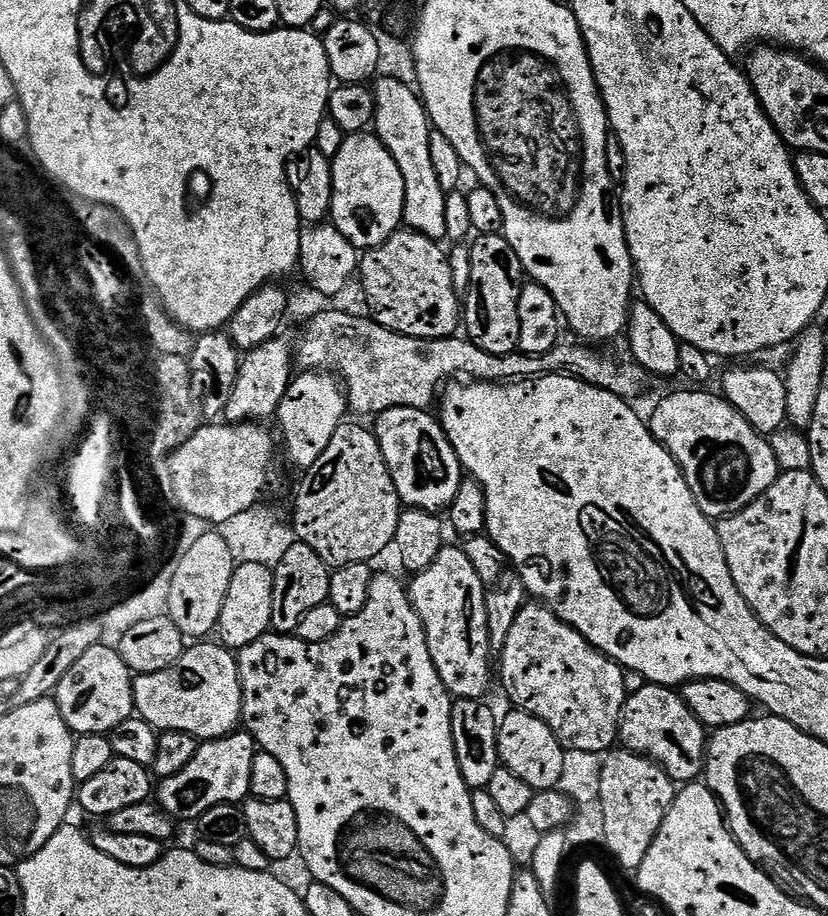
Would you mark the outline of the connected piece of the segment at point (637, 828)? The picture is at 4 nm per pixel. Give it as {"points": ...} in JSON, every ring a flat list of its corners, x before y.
{"points":[[627,750,616,751,609,751,603,757,601,770,599,800,603,811,603,825,606,826,606,834,602,844,604,848,608,847,609,854,628,871,628,874,632,874,642,866,642,858,646,858,646,850,650,850,650,846,674,802,678,788,664,772,664,769,652,760]]}

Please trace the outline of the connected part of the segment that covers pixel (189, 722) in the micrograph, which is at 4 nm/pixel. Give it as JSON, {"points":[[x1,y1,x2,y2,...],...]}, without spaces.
{"points":[[201,641,185,649,178,662,164,671,139,675,133,679,132,693,135,698,135,713,150,722,158,732,188,733,197,741,217,740,235,731,243,717,239,661,231,649,218,642]]}

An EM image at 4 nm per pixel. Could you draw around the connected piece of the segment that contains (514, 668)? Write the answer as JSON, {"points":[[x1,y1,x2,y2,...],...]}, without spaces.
{"points":[[539,602,525,603,514,618,514,626,506,637,506,646,498,652,498,676,504,679,504,692,513,700,517,709,537,716,564,745,565,749,604,754,617,743,620,730,620,712,626,695,623,688,625,669,601,654,578,630,554,615]]}

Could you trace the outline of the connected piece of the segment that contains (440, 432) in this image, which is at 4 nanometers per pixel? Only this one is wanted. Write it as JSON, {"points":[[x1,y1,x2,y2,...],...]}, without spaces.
{"points":[[391,408,379,413,374,423,376,441,401,505,437,514,447,510,458,494,462,469,439,419,423,408]]}

